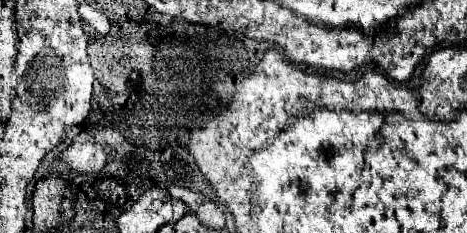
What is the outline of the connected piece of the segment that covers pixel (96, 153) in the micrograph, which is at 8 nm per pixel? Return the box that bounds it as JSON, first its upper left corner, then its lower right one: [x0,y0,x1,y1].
[61,144,107,174]

